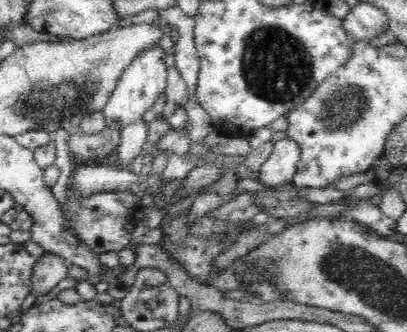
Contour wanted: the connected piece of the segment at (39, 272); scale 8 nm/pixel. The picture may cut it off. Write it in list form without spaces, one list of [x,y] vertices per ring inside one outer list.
[[[45,251],[39,259],[35,259],[35,266],[30,278],[30,294],[36,297],[48,294],[66,278],[69,264],[61,256]]]

